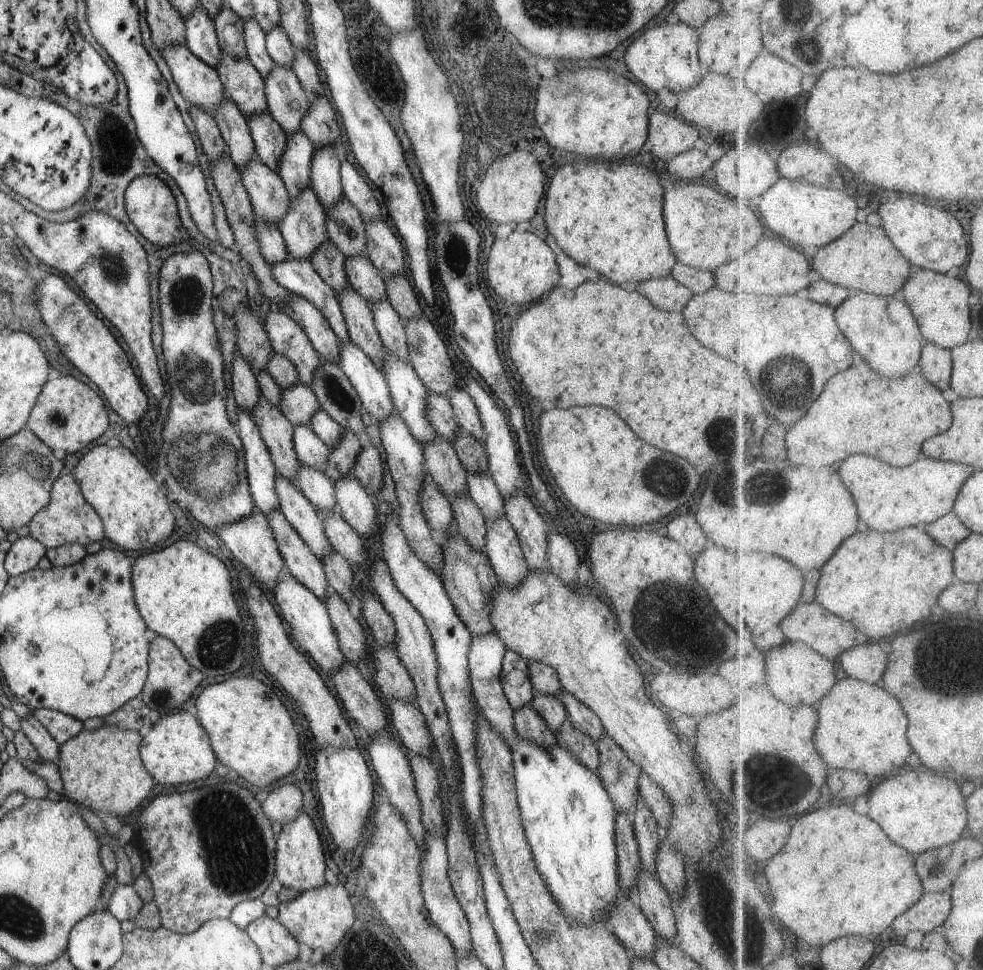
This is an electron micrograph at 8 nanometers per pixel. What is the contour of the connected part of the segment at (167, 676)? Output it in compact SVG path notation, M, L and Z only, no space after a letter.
M157 635L149 646L149 673L140 694L141 699L152 712L156 710L160 717L168 716L168 713L180 710L180 706L192 697L204 676L188 664L180 649L171 640Z

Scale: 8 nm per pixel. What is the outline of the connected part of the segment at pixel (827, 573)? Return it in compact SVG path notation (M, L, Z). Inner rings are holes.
M925 527L902 529L898 532L860 532L848 538L844 548L834 555L823 572L818 602L828 610L850 620L869 637L870 641L888 639L896 632L904 632L934 614L934 604L941 602L941 596L957 580L955 552L940 544Z

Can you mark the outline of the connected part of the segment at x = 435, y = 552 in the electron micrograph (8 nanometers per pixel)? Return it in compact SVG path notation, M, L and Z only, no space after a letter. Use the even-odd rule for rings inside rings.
M390 414L386 420L382 420L378 426L380 430L380 438L382 446L386 451L386 462L388 470L395 484L395 492L400 504L399 518L400 528L406 535L406 540L412 549L412 552L418 556L418 560L422 560L430 570L435 573L441 573L444 568L444 552L442 546L436 544L430 534L427 520L420 506L420 490L422 490L422 480L426 474L424 467L424 456L422 446L416 442L416 438L410 434L410 428L406 426L406 422L396 414Z

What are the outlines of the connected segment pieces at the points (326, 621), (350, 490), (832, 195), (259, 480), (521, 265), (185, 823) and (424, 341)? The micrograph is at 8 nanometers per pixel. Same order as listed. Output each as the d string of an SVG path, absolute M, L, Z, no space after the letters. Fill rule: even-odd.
M285 572L276 582L276 588L273 591L274 598L280 607L278 608L279 615L290 626L289 634L295 647L308 658L312 658L330 676L332 672L340 670L340 666L344 666L347 659L340 650L336 628L330 620L330 614L323 601L288 572Z
M356 477L340 478L333 482L336 492L337 509L348 524L361 536L378 536L382 517L376 507L379 505L374 496L365 489Z
M782 177L768 194L759 199L757 207L773 235L783 237L799 248L817 246L819 250L842 238L859 223L856 216L860 204L848 192L804 184L791 178Z
M238 411L236 425L244 444L245 468L253 506L260 514L268 516L280 508L280 496L276 492L278 474L252 415Z
M514 230L506 240L496 239L492 244L486 260L486 278L496 294L510 304L546 300L560 282L556 257L548 244L532 231Z
M220 784L214 788L198 788L198 790L188 790L184 794L160 794L148 802L142 812L138 814L139 831L135 833L135 845L143 858L143 872L148 876L154 892L154 904L160 910L162 927L178 934L190 934L200 928L210 919L228 919L232 909L241 902L247 900L260 899L264 890L270 886L275 876L275 844L274 834L270 826L271 822L266 818L261 804L256 802L256 798L242 786L232 786L232 784Z
M424 313L418 318L403 320L403 324L404 330L406 330L406 338L408 338L409 363L413 366L428 391L440 394L440 396L446 396L459 383L456 380L456 371L446 350L446 344Z

